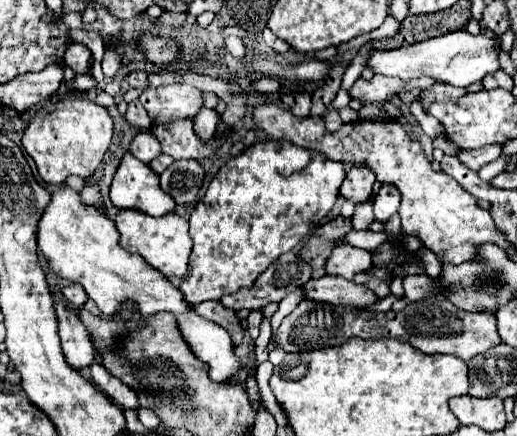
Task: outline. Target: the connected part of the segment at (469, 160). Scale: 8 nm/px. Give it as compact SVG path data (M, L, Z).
M487 145L487 147L475 149L475 151L459 151L457 153L459 161L465 167L469 167L471 171L479 171L483 165L495 161L499 155L501 155L501 145Z

